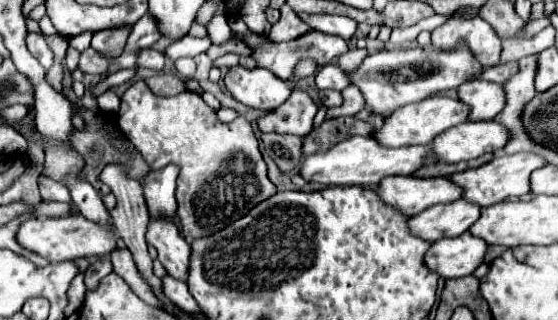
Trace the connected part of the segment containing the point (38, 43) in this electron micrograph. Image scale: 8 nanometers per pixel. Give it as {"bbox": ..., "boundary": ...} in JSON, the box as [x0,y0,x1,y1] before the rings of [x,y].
{"bbox":[26,34,54,70],"boundary":[[[28,34],[28,38],[26,38],[26,44],[28,44],[28,50],[30,50],[30,54],[48,70],[50,68],[50,64],[54,64],[54,54],[50,52],[50,48],[48,48],[48,44],[44,42],[44,38],[40,36],[40,34]]]}

